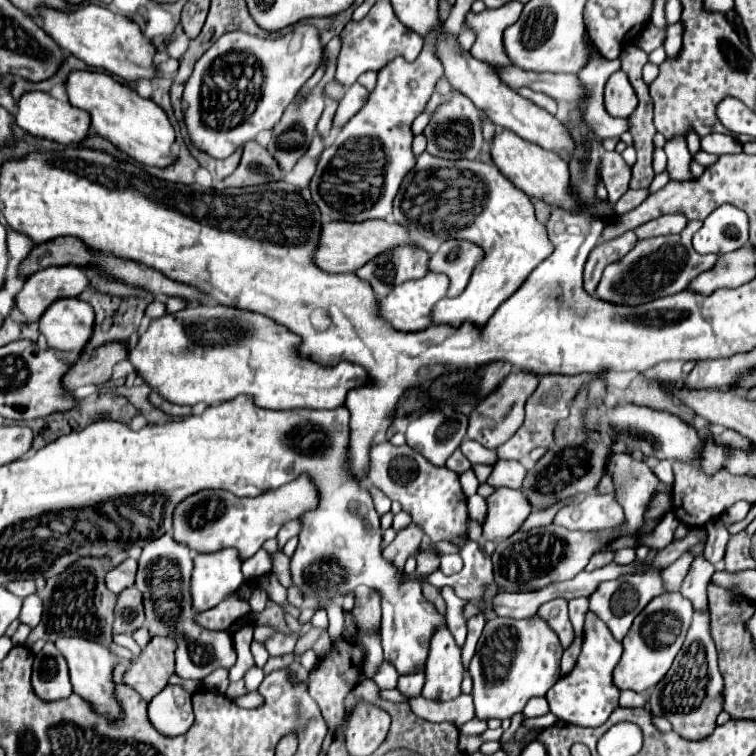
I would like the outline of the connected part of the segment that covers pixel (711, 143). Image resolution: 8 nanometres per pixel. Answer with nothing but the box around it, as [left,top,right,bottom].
[701,133,741,155]

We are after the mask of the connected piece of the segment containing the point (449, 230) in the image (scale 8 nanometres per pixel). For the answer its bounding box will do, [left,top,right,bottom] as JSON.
[393,153,553,329]

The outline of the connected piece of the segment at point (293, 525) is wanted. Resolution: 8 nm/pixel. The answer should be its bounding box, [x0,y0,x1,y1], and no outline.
[277,521,301,547]

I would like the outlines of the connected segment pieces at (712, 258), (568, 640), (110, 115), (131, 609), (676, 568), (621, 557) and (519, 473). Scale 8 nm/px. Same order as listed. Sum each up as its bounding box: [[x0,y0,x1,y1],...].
[[595,221,717,305],[537,599,575,649],[67,71,175,167],[115,587,143,633],[663,553,693,591],[613,547,635,565],[487,459,525,489]]

